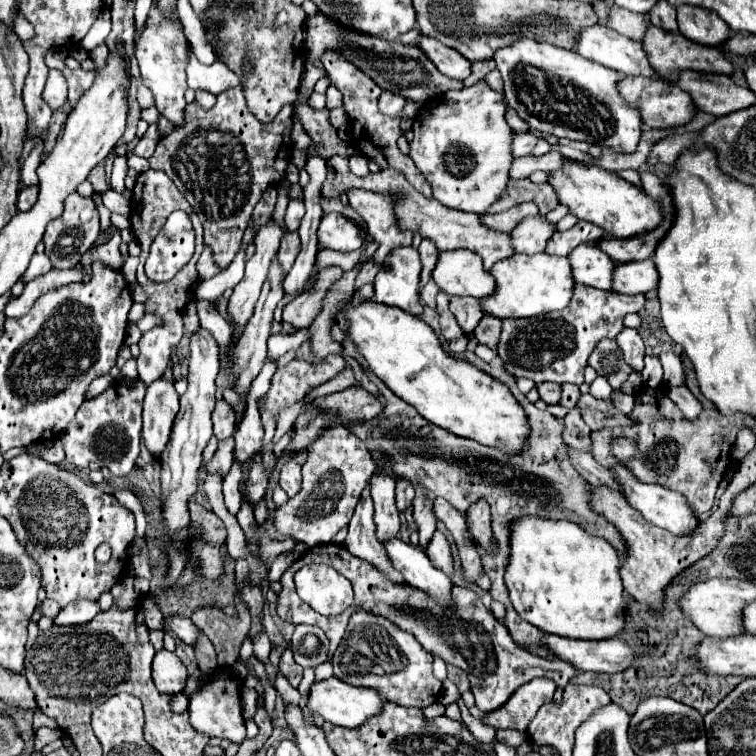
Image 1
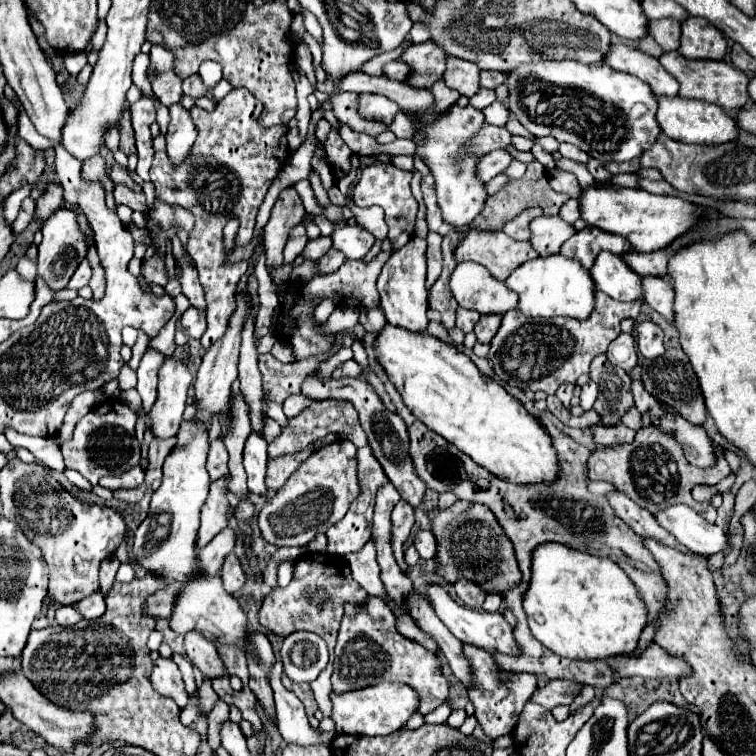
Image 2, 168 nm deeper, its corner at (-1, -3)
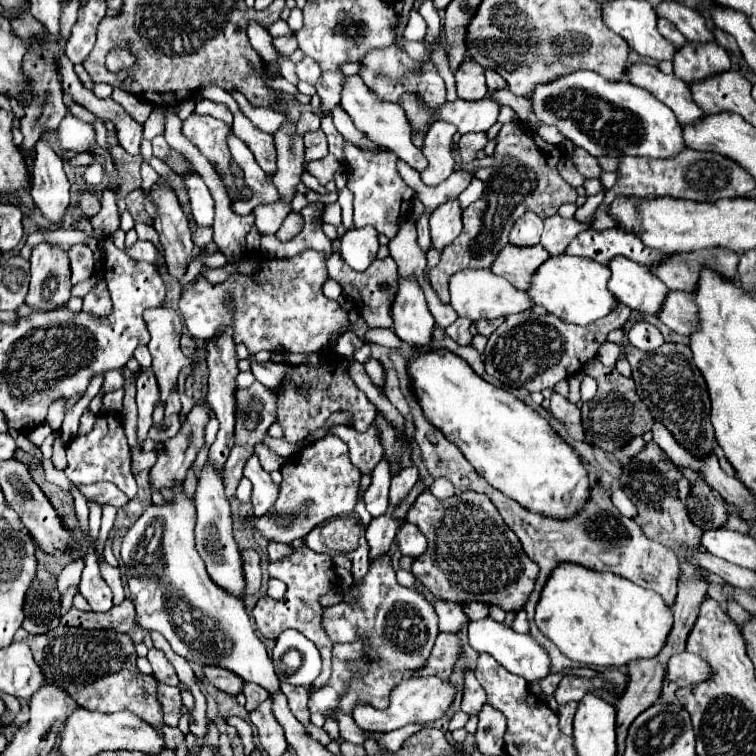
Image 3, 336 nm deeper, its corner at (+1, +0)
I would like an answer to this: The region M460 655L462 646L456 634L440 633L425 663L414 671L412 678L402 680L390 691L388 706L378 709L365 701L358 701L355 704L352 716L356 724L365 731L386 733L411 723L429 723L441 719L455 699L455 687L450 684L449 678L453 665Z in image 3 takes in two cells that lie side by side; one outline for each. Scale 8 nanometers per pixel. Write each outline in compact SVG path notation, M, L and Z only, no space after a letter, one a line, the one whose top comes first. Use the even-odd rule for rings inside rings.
M440 633L429 658L414 671L412 678L436 677L442 682L449 681L453 665L460 655L462 646L456 634Z
M436 677L408 678L397 683L390 691L388 706L378 709L369 702L358 701L352 716L363 730L389 732L411 723L429 723L446 714L455 699L455 687L450 681L442 682Z

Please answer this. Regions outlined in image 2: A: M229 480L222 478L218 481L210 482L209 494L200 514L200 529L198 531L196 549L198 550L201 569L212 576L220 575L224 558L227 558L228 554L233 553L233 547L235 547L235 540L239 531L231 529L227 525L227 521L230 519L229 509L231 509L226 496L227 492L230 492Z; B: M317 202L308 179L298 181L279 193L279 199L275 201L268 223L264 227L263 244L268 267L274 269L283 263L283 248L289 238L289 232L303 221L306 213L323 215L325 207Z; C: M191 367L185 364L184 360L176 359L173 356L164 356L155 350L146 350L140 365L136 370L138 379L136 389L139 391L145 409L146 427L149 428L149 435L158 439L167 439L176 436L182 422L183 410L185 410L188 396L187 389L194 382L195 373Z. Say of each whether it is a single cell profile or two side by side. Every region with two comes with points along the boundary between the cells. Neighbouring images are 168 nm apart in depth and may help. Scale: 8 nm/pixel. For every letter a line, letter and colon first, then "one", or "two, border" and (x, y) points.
A: two, border (227, 527), (225, 526), (198, 550)
B: two, border (294, 186), (299, 193), (306, 212)
C: two, border (164, 356), (157, 372), (157, 395), (149, 412), (151, 419), (149, 429)

